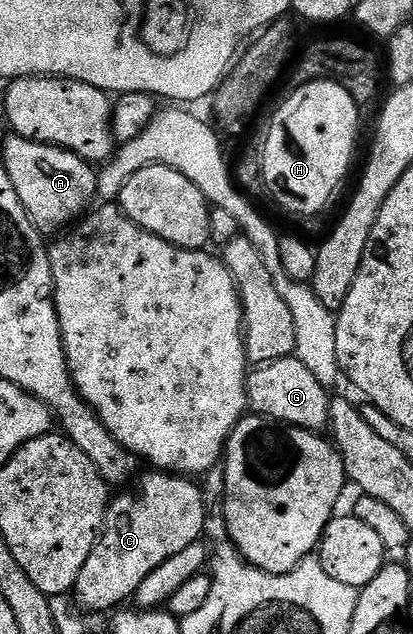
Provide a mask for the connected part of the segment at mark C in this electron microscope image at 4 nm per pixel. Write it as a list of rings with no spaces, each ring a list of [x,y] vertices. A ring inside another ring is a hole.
[[[150,471],[139,483],[138,493],[126,492],[130,491],[119,492],[122,494],[119,497],[117,494],[107,507],[100,540],[74,584],[72,597],[79,610],[91,609],[94,613],[117,610],[133,598],[140,583],[164,559],[172,559],[172,555],[199,541],[206,532],[206,504],[202,502],[201,488],[191,478]]]

